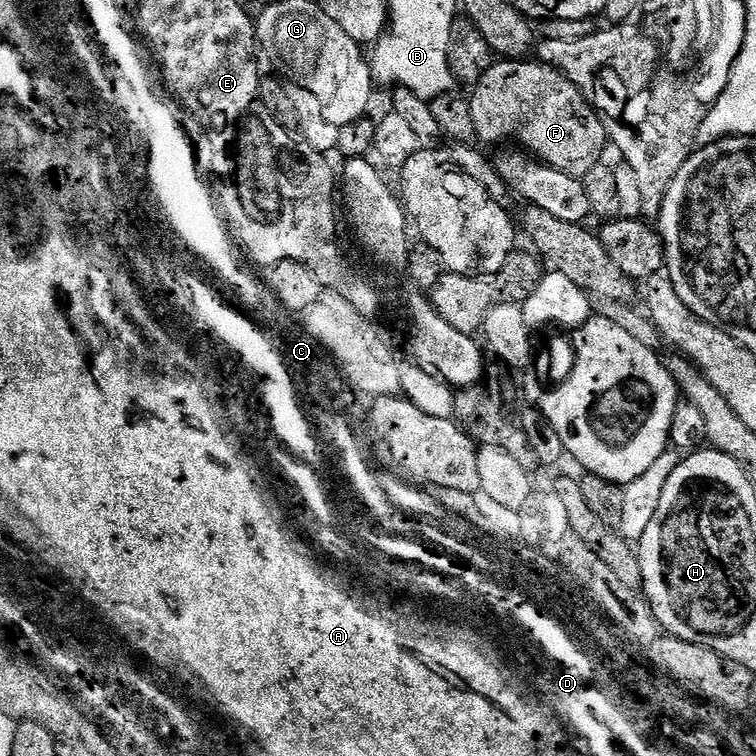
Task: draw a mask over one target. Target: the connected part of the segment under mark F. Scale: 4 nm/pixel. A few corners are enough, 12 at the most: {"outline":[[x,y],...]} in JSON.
{"outline":[[497,59],[468,104],[481,145],[571,174],[605,146],[574,82]]}

